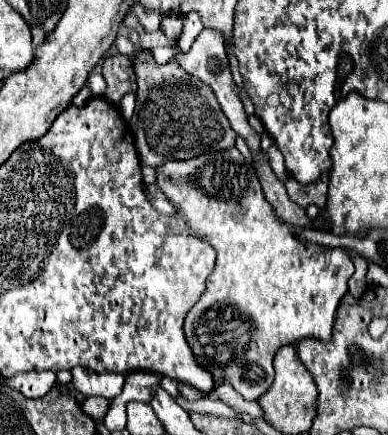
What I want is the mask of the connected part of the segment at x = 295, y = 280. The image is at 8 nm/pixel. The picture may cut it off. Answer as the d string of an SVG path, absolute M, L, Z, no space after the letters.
M238 148L204 154L192 160L166 162L156 168L156 178L158 188L180 208L178 216L184 218L184 208L192 208L190 226L218 252L216 268L206 282L206 292L184 322L188 344L196 360L212 372L216 386L228 382L244 400L258 400L274 380L272 360L278 348L296 344L306 336L316 336L320 340L330 338L334 314L348 292L348 278L354 274L354 264L346 250L328 250L312 242L296 242L296 234L292 234L290 226L280 222L272 206L268 206L252 162L246 160Z

